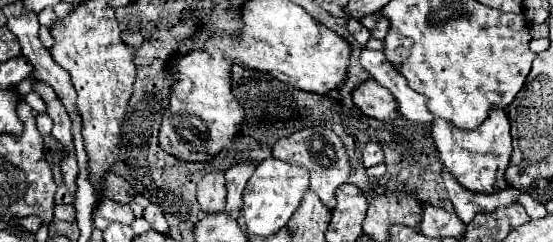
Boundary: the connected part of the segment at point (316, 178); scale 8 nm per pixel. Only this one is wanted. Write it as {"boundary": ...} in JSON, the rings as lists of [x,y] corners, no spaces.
{"boundary":[[[304,128],[296,134],[284,136],[280,140],[276,140],[276,144],[272,146],[272,156],[278,160],[288,160],[292,164],[300,164],[310,172],[310,188],[320,196],[320,200],[332,210],[334,208],[334,192],[338,186],[348,182],[350,176],[350,160],[346,154],[344,144],[340,142],[340,138],[334,134],[334,130],[328,128]]]}

